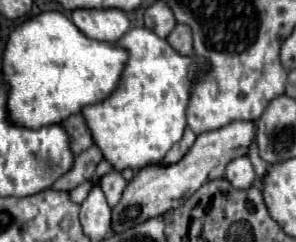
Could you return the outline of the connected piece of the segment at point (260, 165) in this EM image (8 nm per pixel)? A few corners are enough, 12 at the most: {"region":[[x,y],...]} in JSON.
{"region":[[252,140],[248,158],[254,164],[258,180],[266,174],[268,164],[258,156],[258,146]]}

